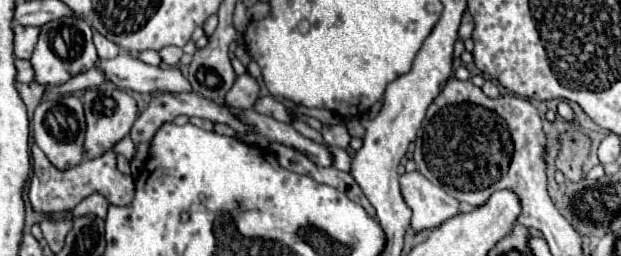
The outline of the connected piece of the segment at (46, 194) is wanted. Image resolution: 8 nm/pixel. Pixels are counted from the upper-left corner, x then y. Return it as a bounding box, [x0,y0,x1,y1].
[29,144,135,214]

